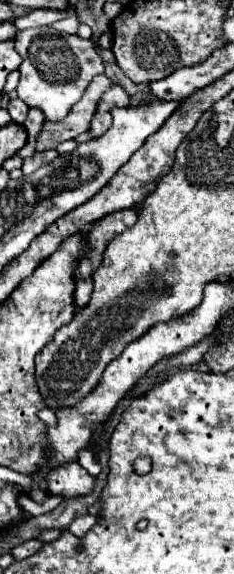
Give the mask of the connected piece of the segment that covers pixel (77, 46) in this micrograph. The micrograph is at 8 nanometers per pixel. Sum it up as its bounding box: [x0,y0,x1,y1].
[16,28,104,120]

